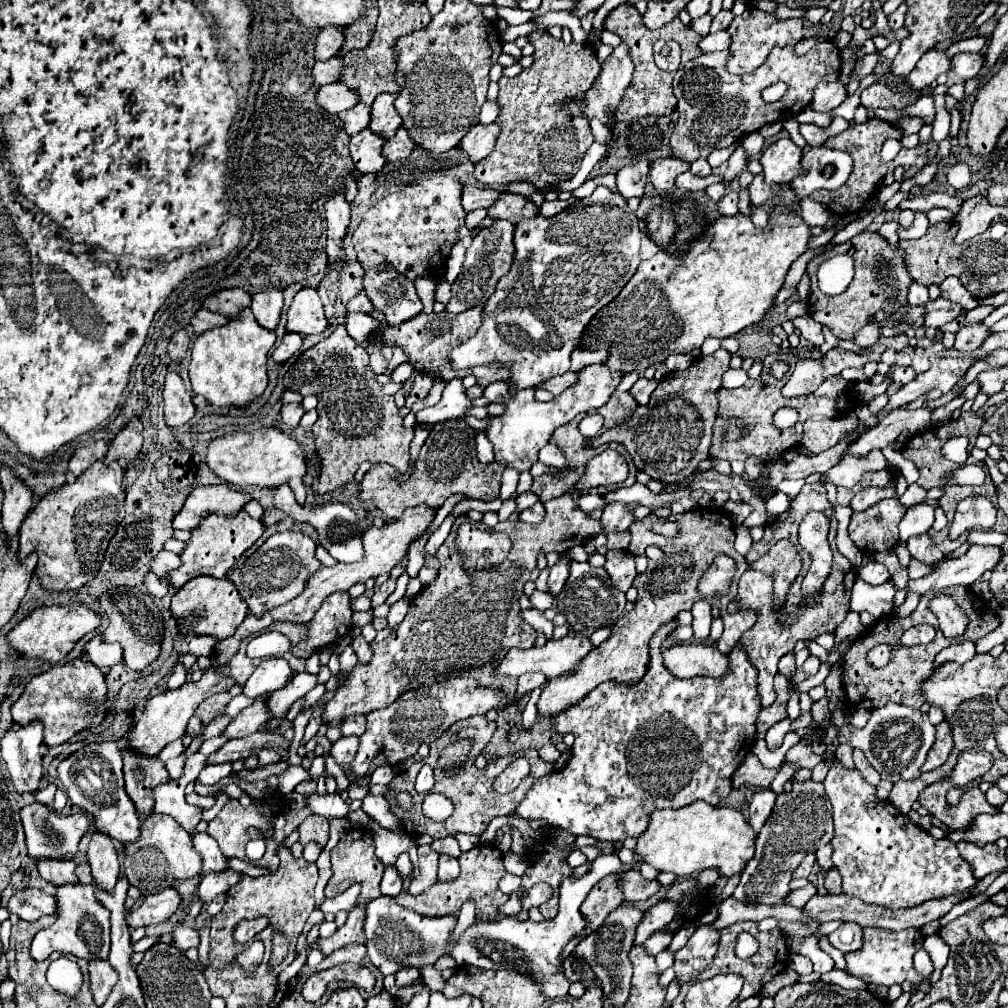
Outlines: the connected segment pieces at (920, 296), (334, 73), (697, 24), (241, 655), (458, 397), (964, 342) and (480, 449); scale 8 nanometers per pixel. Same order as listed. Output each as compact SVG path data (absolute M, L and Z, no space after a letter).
M911 283L909 287L909 303L911 305L925 305L929 301L929 289L919 285L919 283Z
M333 57L329 61L317 61L313 67L313 83L317 85L327 85L327 83L337 83L343 73L343 59Z
M705 14L701 17L692 19L690 27L701 35L706 35L710 32L710 26L712 23L712 17L709 14Z
M261 632L252 634L242 641L239 650L233 655L233 659L229 661L229 665L231 665L231 677L233 677L237 683L245 683L245 681L249 679L249 675L251 675L251 673L259 667L259 663L261 663L259 659L249 659L246 653L247 644L259 633Z
M451 379L443 391L443 397L437 405L425 407L417 413L417 421L421 423L443 423L443 421L457 421L467 415L473 407L473 401L467 399L465 387L461 379Z
M975 323L971 327L963 327L959 333L957 333L957 339L955 339L955 345L953 349L961 351L961 353L969 353L969 351L975 351L977 347L981 347L985 343L985 339L991 335L991 329L983 323Z
M475 431L476 452L481 463L491 463L493 459L493 446L489 439L485 437L485 433Z

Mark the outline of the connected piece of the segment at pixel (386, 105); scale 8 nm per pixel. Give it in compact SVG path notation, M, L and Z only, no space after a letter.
M381 93L373 103L373 123L369 125L369 129L377 135L383 135L385 139L391 139L403 123L403 119L393 107L395 99L397 93Z

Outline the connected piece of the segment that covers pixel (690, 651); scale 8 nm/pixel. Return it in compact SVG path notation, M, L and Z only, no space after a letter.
M675 643L663 651L665 667L679 679L689 679L695 675L721 677L729 671L729 659L725 653L711 645L695 643Z

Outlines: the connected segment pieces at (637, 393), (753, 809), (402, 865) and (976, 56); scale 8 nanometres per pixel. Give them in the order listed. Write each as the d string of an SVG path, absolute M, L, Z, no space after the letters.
M641 377L641 379L631 387L629 393L637 399L639 405L647 405L651 393L655 391L655 387L657 387L657 381L655 381L655 379L645 379L645 377Z
M761 789L757 793L753 793L751 801L749 801L749 825L755 831L761 831L765 817L769 817L771 809L775 803L775 793L771 789Z
M407 851L399 855L395 866L398 869L399 873L402 875L402 877L411 878L414 866L410 860L409 853L407 853Z
M959 53L953 57L953 73L967 81L975 77L985 63L985 53Z

